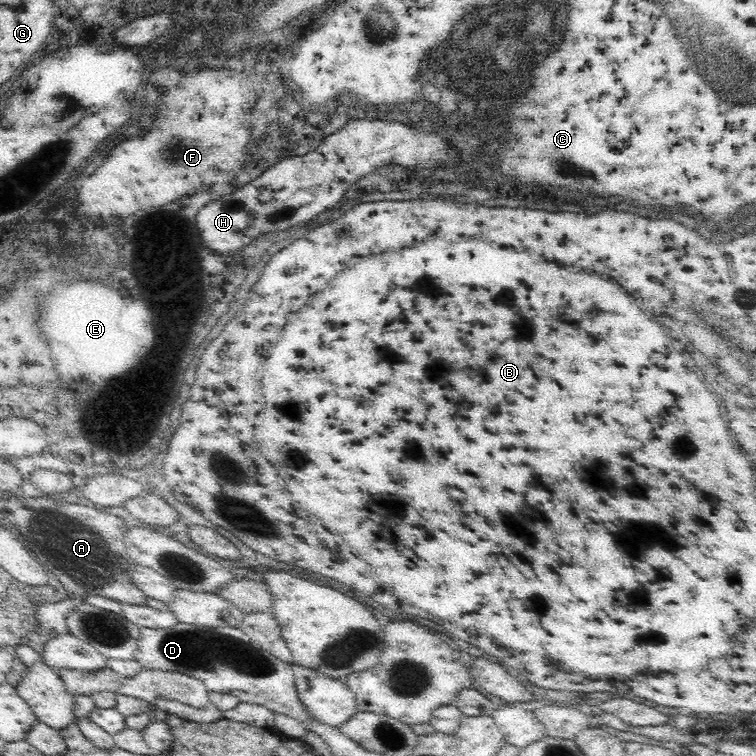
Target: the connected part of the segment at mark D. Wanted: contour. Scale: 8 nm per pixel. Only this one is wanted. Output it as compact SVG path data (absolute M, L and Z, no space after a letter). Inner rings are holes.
M177 622L168 629L139 628L139 633L133 659L144 670L192 676L202 681L208 692L228 693L240 702L264 705L273 713L295 718L307 729L316 722L296 695L292 666L254 645L238 627L206 628Z

